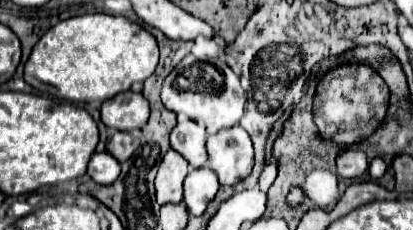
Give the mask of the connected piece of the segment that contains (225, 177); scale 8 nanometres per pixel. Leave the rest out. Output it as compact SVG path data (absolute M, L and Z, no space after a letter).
M240 125L210 135L206 147L210 167L216 171L222 185L234 185L250 175L254 165L254 147L250 135Z

